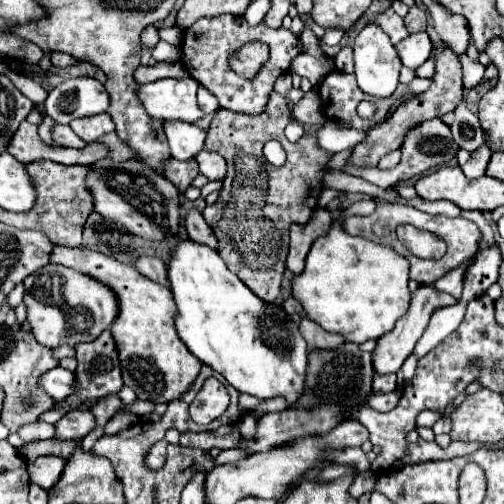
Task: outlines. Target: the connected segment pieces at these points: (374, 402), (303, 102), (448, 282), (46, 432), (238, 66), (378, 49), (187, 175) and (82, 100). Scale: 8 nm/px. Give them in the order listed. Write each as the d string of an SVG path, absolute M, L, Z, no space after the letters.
M371 392L369 394L369 406L377 412L389 412L393 410L393 406L397 406L399 402L399 394L397 392Z
M311 88L293 108L293 118L301 124L321 126L325 122L325 112L321 110L321 96L315 88Z
M465 262L465 266L461 266L461 270L453 270L453 274L445 274L445 278L439 278L435 282L435 286L439 290L449 290L449 294L455 296L455 300L459 302L461 300L461 292L463 292L463 274L465 274L465 268L467 268L467 262Z
M33 422L33 424L27 424L19 430L19 436L23 440L33 440L33 438L53 438L55 436L55 426L53 424L47 424L47 422Z
M249 42L229 56L229 66L239 76L253 80L267 60L269 60L269 46L263 42Z
M369 24L365 26L357 40L355 40L355 76L359 82L359 88L375 98L389 98L395 94L397 84L399 84L399 70L401 70L401 60L397 58L395 46L389 42L389 36L377 26L377 24Z
M171 158L171 162L167 162L167 166L165 166L165 174L179 190L185 190L189 186L189 182L199 174L199 168L197 168L195 160L177 162Z
M69 78L49 92L45 108L45 114L55 122L69 124L81 116L107 112L109 94L95 78Z

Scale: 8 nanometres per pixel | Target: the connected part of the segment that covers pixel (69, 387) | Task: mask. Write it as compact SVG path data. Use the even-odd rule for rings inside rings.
M59 366L41 376L41 388L49 392L55 400L65 400L77 390L77 380L73 372Z

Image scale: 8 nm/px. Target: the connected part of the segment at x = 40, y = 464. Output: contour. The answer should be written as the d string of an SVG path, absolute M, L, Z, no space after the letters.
M39 456L31 464L27 464L29 480L41 486L43 490L49 490L57 484L63 468L65 468L65 460L59 456Z

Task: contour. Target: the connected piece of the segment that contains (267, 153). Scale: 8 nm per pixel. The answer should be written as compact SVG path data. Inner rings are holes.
M276 140L265 143L263 154L264 157L267 158L267 162L273 164L273 166L283 166L286 162L286 153L282 145Z

